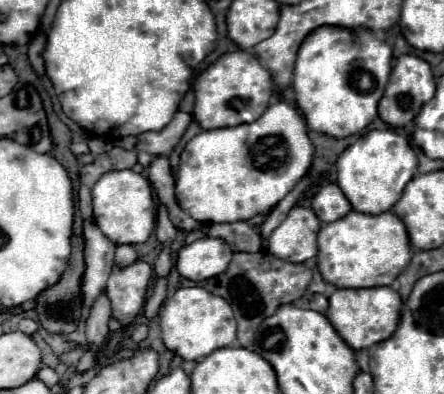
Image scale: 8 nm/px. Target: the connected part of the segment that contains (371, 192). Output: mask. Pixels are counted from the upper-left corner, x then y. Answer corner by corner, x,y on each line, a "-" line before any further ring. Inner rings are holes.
371,130
355,144
345,148
337,158
337,184
349,198
353,210
365,214
381,214
393,208
401,198
405,184
417,172
417,156
407,138
391,130

